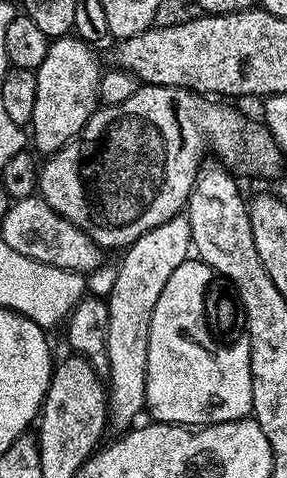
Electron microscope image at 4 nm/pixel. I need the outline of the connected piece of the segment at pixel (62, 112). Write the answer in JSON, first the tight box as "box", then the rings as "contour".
{"box":[31,36,103,155],"contour":[[[76,36],[52,39],[47,56],[37,72],[41,76],[41,90],[35,88],[35,112],[31,123],[31,142],[42,150],[42,155],[53,154],[76,138],[87,120],[98,109],[97,85],[103,73],[97,67],[97,54],[90,43]]]}

